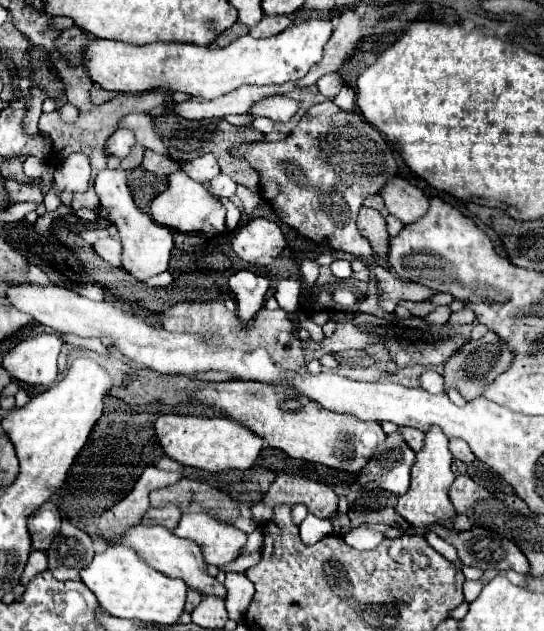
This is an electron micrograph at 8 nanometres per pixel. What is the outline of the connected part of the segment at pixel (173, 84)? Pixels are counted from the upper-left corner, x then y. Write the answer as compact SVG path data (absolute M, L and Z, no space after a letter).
M312 18L304 24L294 24L280 36L252 38L250 34L234 40L226 48L202 48L194 44L146 44L130 46L112 40L90 40L84 48L82 66L94 84L114 92L184 92L190 96L216 98L238 86L270 86L284 82L298 82L304 78L314 62L322 58L322 46L332 34L328 18Z

